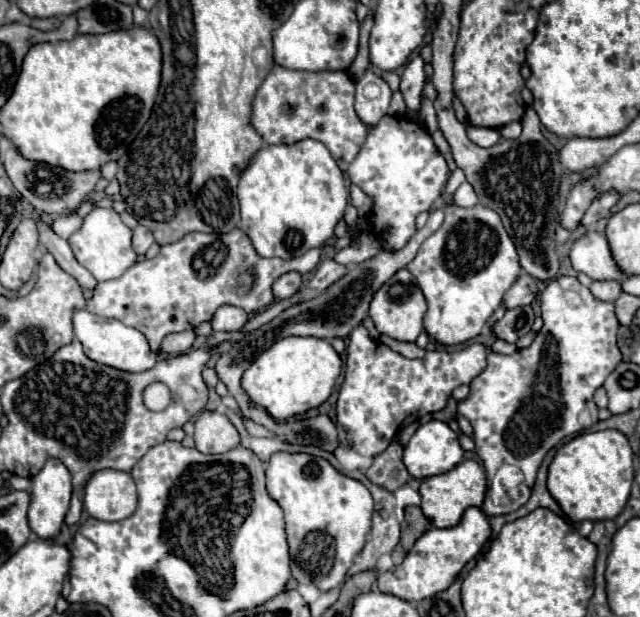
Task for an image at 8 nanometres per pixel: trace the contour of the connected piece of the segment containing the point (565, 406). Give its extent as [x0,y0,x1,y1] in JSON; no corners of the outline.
[459,276,623,516]

